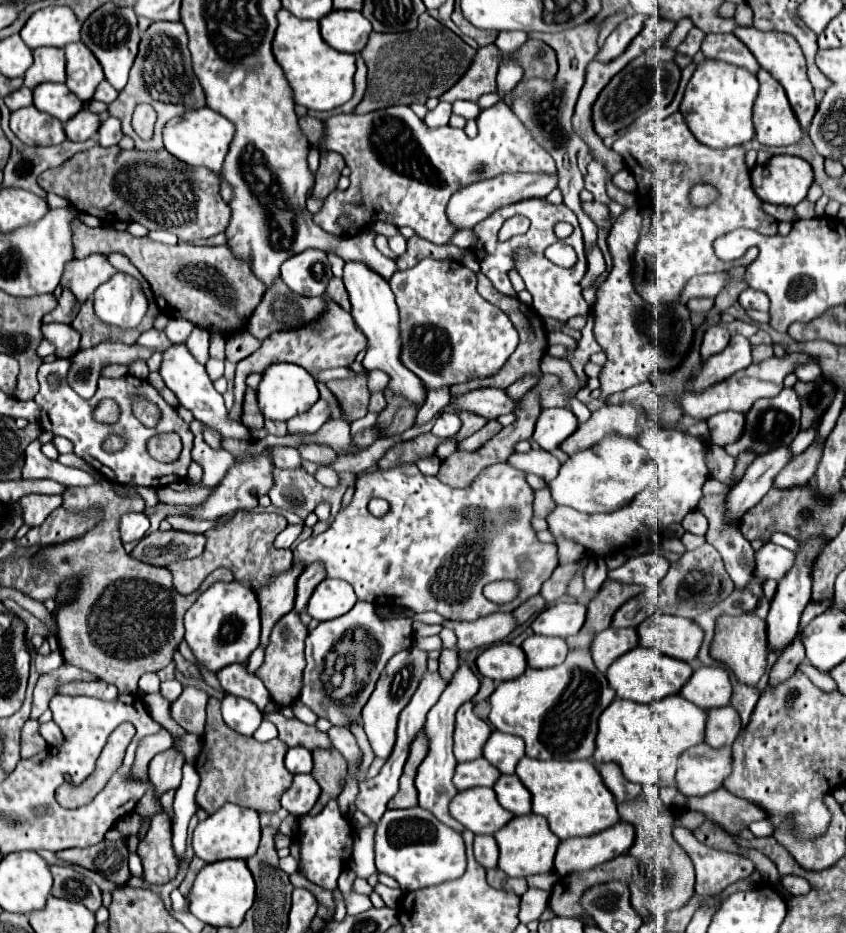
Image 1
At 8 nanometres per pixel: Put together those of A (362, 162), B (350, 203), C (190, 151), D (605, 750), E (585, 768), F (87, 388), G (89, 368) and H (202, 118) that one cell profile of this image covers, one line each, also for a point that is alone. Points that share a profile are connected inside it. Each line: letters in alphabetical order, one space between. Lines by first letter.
A B
C H
D
E
F G

